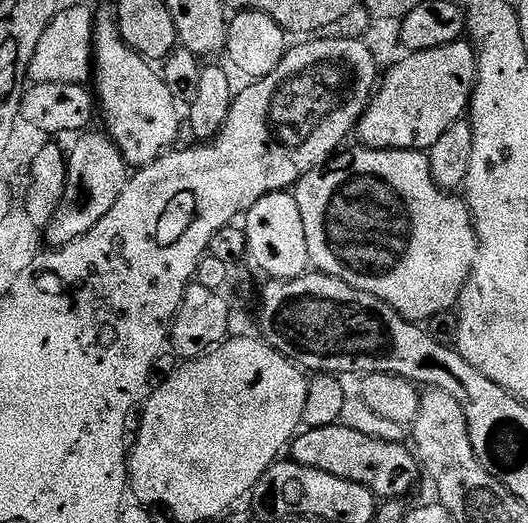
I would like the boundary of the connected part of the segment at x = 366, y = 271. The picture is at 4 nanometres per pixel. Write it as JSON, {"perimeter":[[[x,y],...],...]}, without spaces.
{"perimeter":[[[357,147],[351,153],[339,152],[324,165],[308,171],[293,186],[292,192],[300,207],[300,215],[304,218],[304,239],[308,239],[308,255],[310,264],[317,272],[335,277],[356,291],[364,291],[384,303],[388,303],[401,317],[415,323],[426,323],[429,317],[438,317],[446,313],[458,301],[462,288],[467,288],[474,272],[474,262],[478,260],[478,236],[474,230],[474,218],[470,216],[470,206],[461,196],[444,190],[432,179],[430,159],[425,152],[417,149],[367,149]]]}

